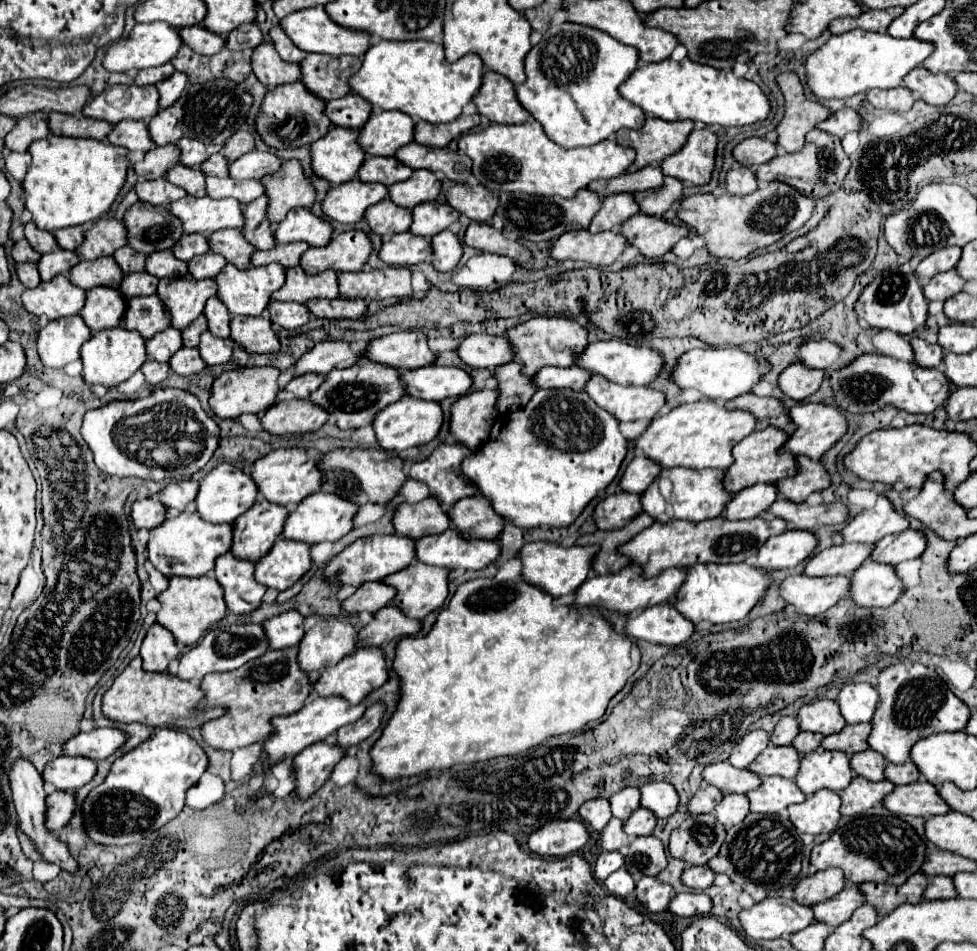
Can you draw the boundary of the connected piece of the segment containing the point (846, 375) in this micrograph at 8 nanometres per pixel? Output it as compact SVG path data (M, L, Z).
M883 354L859 356L847 368L831 374L835 404L851 414L877 412L887 404L911 414L931 414L949 398L951 386L953 384L947 380L947 376L943 376L941 368L919 368L915 362L903 362Z

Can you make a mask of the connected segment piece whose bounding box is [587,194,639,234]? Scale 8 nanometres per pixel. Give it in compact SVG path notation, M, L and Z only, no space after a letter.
M631 194L607 196L607 198L603 198L601 208L593 216L593 220L591 220L591 224L589 224L587 230L591 234L605 232L605 230L617 230L627 218L631 218L637 212L639 212L639 206L635 204L635 200L633 200Z

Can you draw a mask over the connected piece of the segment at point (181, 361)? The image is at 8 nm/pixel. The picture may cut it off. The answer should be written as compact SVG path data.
M181 348L169 360L169 366L171 366L173 374L177 374L177 376L193 376L205 368L205 362L201 360L197 348Z

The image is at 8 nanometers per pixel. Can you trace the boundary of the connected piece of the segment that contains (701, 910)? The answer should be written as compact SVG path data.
M681 892L675 894L671 904L669 904L669 912L681 918L691 918L691 916L707 916L711 912L711 898L703 892Z

